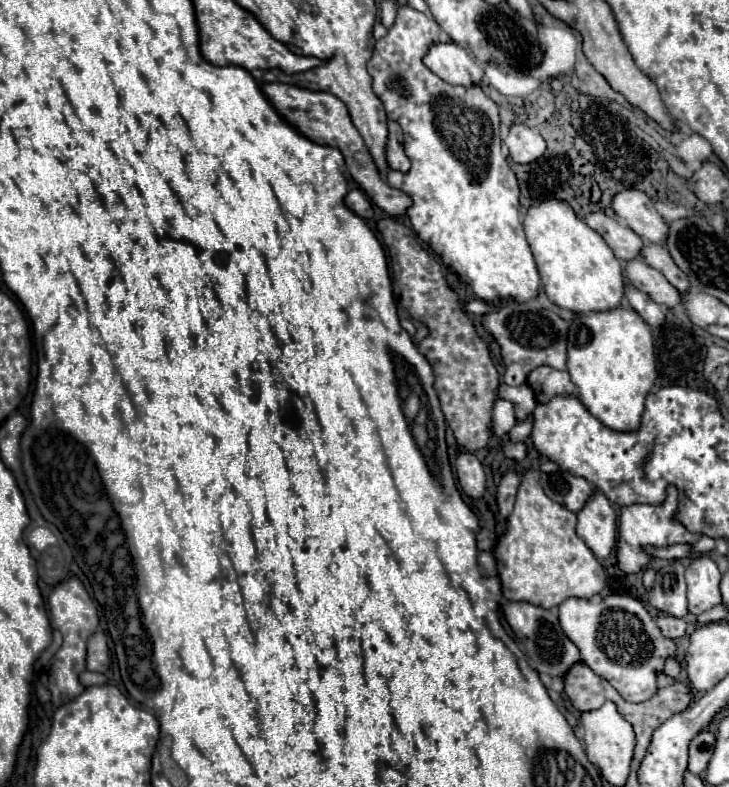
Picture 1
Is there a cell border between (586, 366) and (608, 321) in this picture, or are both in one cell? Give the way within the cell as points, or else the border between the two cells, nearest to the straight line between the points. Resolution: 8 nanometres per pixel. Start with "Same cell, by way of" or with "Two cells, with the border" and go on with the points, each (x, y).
Same cell, by way of (596, 362)

